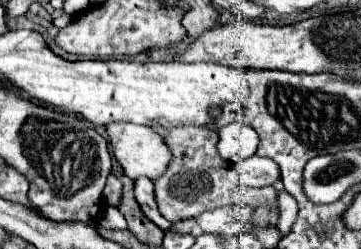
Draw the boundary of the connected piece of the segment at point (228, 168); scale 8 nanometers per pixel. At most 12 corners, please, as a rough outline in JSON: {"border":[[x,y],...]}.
{"border":[[166,128],[170,168],[154,180],[166,220],[248,202],[218,132]]}

